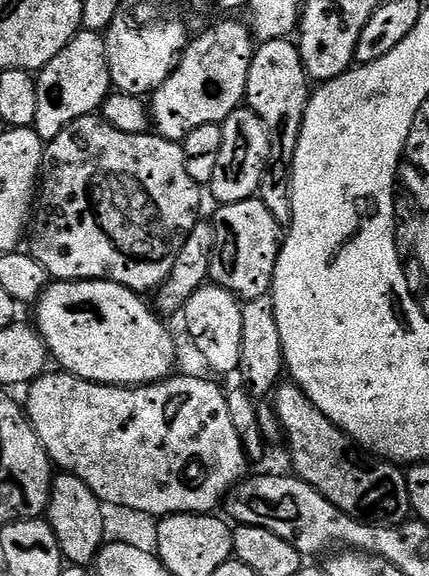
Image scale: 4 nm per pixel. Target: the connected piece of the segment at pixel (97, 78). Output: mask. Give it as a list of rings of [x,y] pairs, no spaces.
[[[81,29],[75,34],[35,75],[36,91],[38,92],[38,116],[34,127],[36,133],[44,144],[54,140],[66,124],[78,120],[87,114],[96,114],[108,99],[110,91],[113,89],[110,80],[110,68],[106,60],[106,44],[104,34],[95,30]]]

